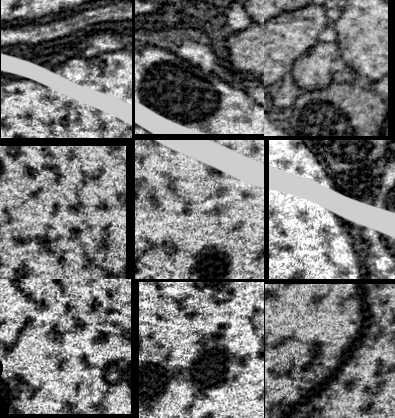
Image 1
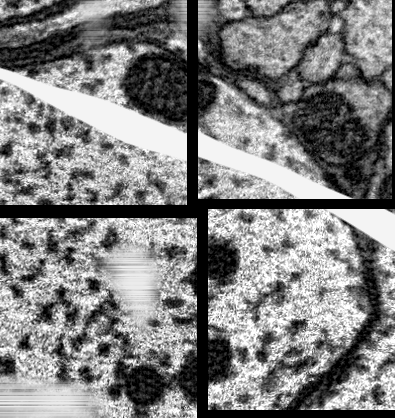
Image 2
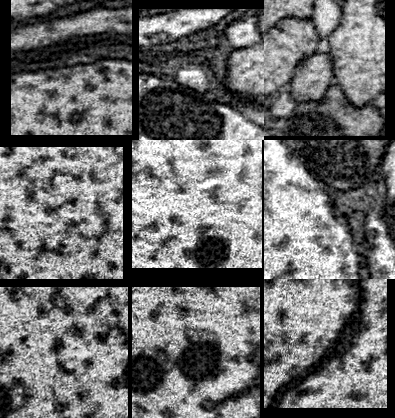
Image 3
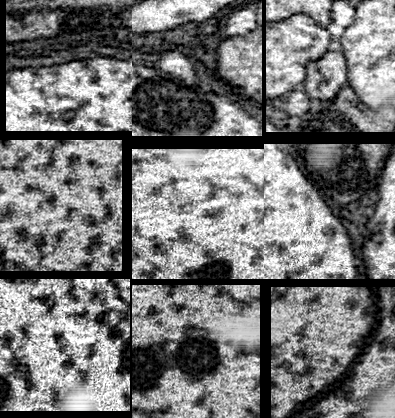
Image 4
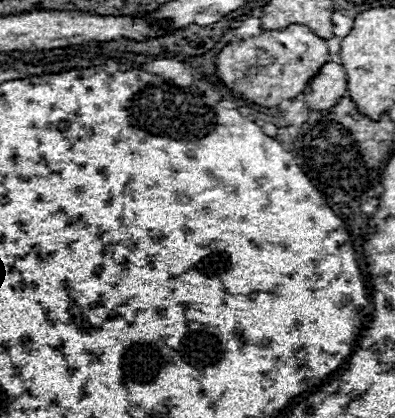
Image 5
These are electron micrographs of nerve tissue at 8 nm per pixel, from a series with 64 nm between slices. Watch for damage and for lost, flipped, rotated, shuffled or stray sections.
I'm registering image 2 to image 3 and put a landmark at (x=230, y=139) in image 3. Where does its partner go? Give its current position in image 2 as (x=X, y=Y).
(x=223, y=111)

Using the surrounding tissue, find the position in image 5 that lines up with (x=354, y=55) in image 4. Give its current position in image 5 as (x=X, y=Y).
(x=352, y=63)

